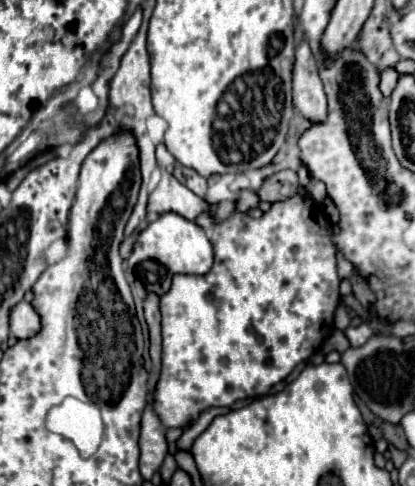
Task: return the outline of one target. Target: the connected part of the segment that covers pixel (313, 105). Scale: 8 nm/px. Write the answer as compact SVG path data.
M302 38L296 46L292 90L294 90L294 108L302 116L306 116L310 122L322 122L326 118L328 112L326 94L316 70L314 54L306 38Z

